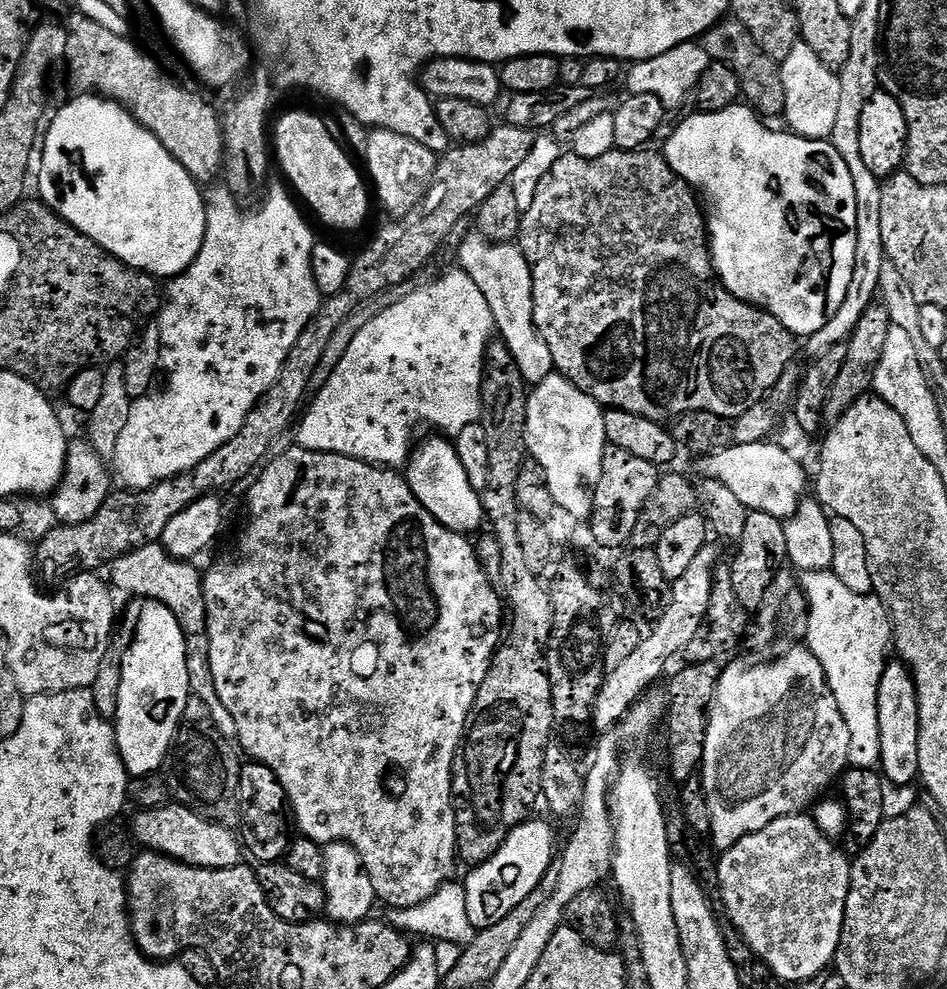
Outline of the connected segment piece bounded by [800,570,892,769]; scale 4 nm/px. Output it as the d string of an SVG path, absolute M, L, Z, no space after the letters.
M832 570L827 572L805 572L800 576L800 585L808 599L808 639L806 647L809 652L814 654L814 658L818 658L818 662L824 671L824 677L828 679L830 690L838 702L838 710L842 710L842 718L846 718L846 726L850 730L848 763L852 768L875 769L880 763L880 755L882 754L882 734L878 730L878 686L884 673L884 666L889 663L890 645L892 644L892 619L888 617L888 608L875 594L864 595L862 593L854 593L845 583L837 578Z

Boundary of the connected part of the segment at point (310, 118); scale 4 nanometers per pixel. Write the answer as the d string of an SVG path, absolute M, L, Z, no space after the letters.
M288 112L285 114L284 117L281 118L280 121L275 121L274 124L274 156L276 159L276 156L278 159L280 159L280 168L282 171L285 172L286 175L288 175L287 183L291 185L291 187L294 189L296 187L295 195L299 197L301 201L302 199L305 200L306 203L309 204L310 207L313 208L314 211L316 211L316 216L318 219L321 220L324 224L329 224L332 228L337 228L340 232L352 232L355 230L355 228L360 228L364 224L364 219L368 216L368 192L366 189L364 189L364 180L365 177L362 175L360 177L360 172L358 169L355 168L354 165L352 165L352 160L350 157L347 156L346 153L343 152L342 149L340 149L340 144L338 141L335 140L334 137L332 137L332 132L330 129L327 128L326 125L323 124L322 121L319 120L318 117L315 116L312 112Z

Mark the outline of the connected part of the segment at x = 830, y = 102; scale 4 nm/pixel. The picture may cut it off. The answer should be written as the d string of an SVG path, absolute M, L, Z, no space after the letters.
M802 42L793 44L787 52L783 53L781 60L784 61L779 61L778 73L780 89L784 95L782 120L788 123L785 125L797 136L805 136L807 140L828 140L834 130L834 118L838 114L839 75L829 65L824 64L822 58L818 58L818 54L814 54L814 50L810 50L810 46L806 46Z

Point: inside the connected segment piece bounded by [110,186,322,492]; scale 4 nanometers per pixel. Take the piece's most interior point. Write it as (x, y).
(228, 323)

